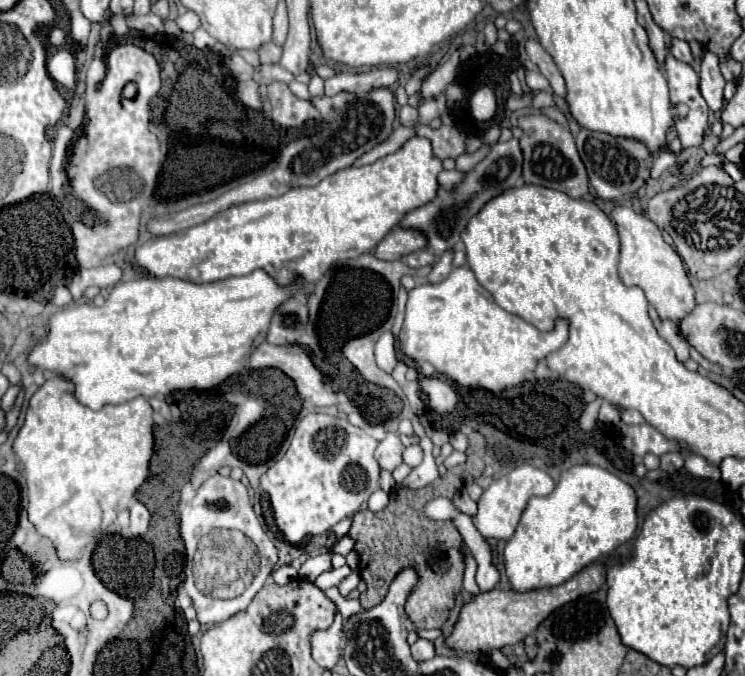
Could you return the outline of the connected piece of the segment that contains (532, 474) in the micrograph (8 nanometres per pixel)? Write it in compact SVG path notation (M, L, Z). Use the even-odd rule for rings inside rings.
M522 464L514 468L510 474L494 480L482 494L478 502L478 514L472 518L474 526L482 532L484 538L496 538L496 540L508 540L516 532L516 524L520 522L520 516L524 508L528 506L528 500L532 496L548 496L556 482L540 468L534 468L530 464Z

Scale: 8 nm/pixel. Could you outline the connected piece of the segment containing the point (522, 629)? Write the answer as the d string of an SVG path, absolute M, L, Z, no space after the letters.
M590 564L584 570L580 570L576 576L566 580L564 584L552 588L538 588L532 592L512 592L512 590L494 588L488 592L480 592L460 610L460 618L446 644L450 648L464 652L490 652L496 648L512 646L524 640L528 634L532 634L538 628L538 624L544 622L556 608L580 596L600 590L604 586L604 580L606 580L604 564Z

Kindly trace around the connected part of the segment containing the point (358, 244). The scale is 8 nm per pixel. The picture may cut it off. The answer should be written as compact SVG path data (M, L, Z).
M412 136L396 152L376 160L374 164L358 168L350 166L324 178L316 186L300 186L278 198L232 206L204 224L170 236L156 236L136 248L136 262L156 278L174 276L188 282L216 282L230 276L246 276L262 268L280 284L288 284L294 276L302 276L310 284L320 280L336 260L356 258L370 252L396 224L400 224L404 212L420 208L420 204L428 204L428 200L436 196L436 178L440 172L442 160L432 152L432 142L422 136Z

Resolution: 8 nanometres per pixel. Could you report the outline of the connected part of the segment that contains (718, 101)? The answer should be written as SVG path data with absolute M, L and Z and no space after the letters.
M706 52L700 64L700 92L704 100L708 102L710 110L720 110L724 104L722 92L724 92L724 78L718 68L718 58L712 52Z

